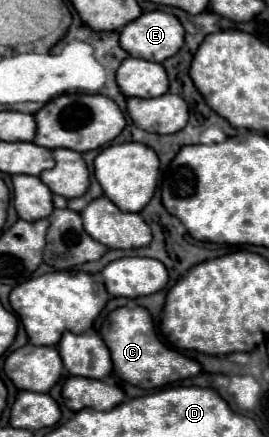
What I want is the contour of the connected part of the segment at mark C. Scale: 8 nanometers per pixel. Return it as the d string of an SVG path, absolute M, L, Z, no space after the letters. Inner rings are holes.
M118 307L105 319L101 328L102 339L110 349L112 365L116 375L136 387L142 389L158 389L166 387L172 381L182 381L188 377L198 375L202 369L196 361L188 359L186 355L168 349L156 335L154 323L150 313L144 307Z

